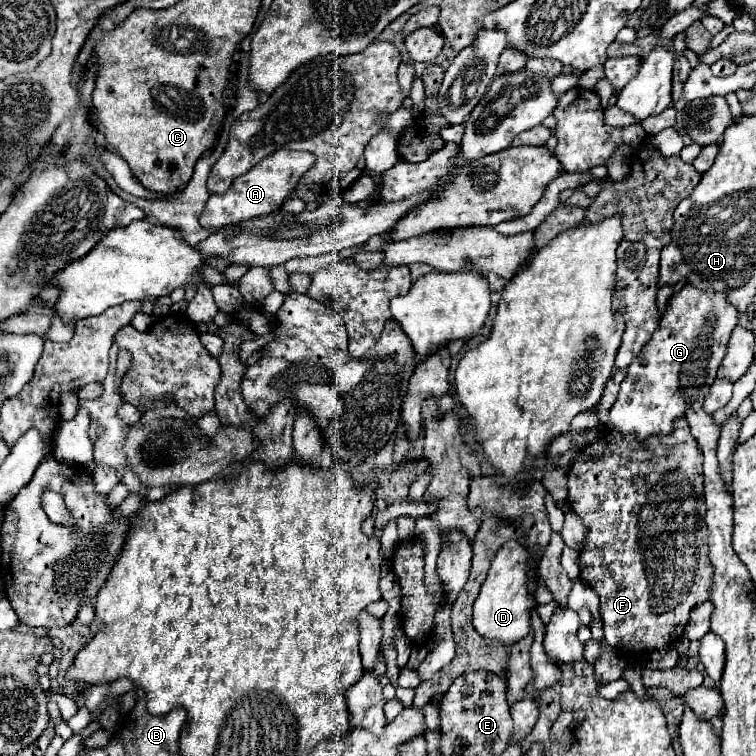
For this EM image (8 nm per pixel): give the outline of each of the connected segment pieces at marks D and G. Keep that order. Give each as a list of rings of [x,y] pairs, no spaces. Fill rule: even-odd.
[[[507,541],[503,545],[489,569],[489,575],[481,587],[481,593],[473,605],[473,625],[481,637],[499,639],[505,645],[513,645],[523,639],[529,631],[531,609],[537,605],[535,599],[529,595],[529,577],[527,577],[527,551],[519,541]]]
[[[685,285],[681,291],[677,291],[669,303],[665,313],[661,315],[661,323],[653,337],[649,339],[647,347],[641,349],[641,353],[633,359],[633,363],[627,369],[627,377],[621,383],[621,391],[617,397],[617,403],[613,405],[607,421],[607,429],[617,429],[621,433],[635,433],[637,441],[645,441],[651,435],[669,435],[671,423],[677,417],[683,417],[687,409],[699,411],[703,407],[703,399],[709,393],[709,387],[715,381],[717,369],[725,357],[727,341],[731,337],[733,327],[737,325],[739,311],[727,303],[725,293],[717,291],[699,291],[697,287]]]

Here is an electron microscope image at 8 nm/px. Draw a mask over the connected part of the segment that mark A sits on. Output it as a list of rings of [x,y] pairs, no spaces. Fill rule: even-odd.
[[[279,149],[279,151],[271,153],[271,155],[267,155],[255,167],[251,167],[245,175],[237,177],[233,181],[233,185],[229,187],[229,191],[225,191],[223,195],[217,195],[217,193],[209,195],[209,199],[205,203],[205,209],[203,209],[203,215],[201,215],[201,227],[215,233],[215,231],[219,231],[221,227],[227,227],[227,225],[237,225],[237,223],[247,221],[247,219],[271,215],[271,211],[281,209],[283,203],[293,193],[296,193],[305,203],[319,201],[321,195],[297,187],[299,179],[307,173],[309,167],[313,167],[313,163],[315,163],[315,155],[309,153],[309,151]]]

